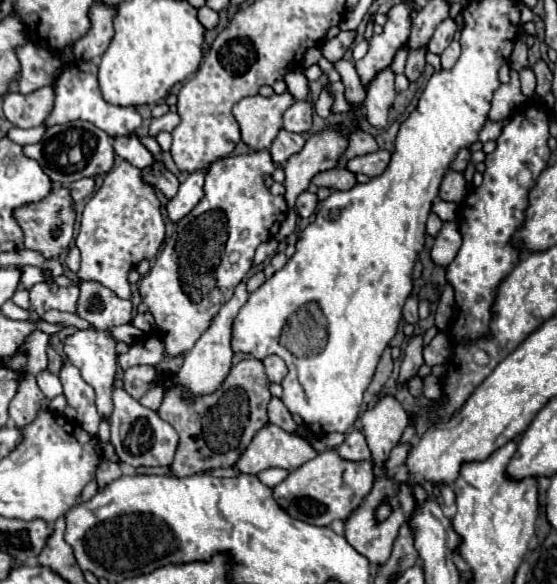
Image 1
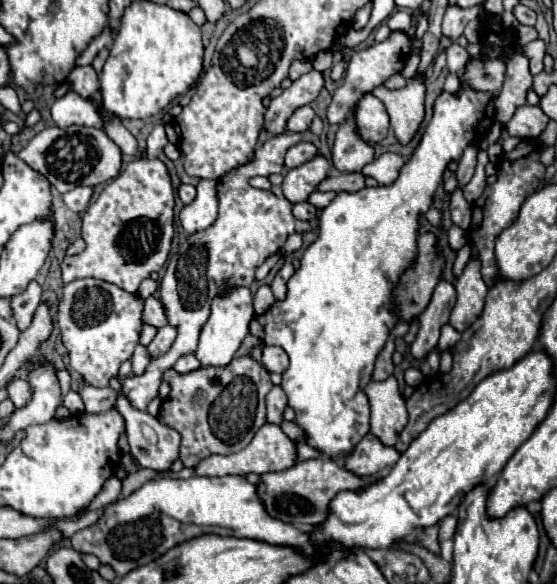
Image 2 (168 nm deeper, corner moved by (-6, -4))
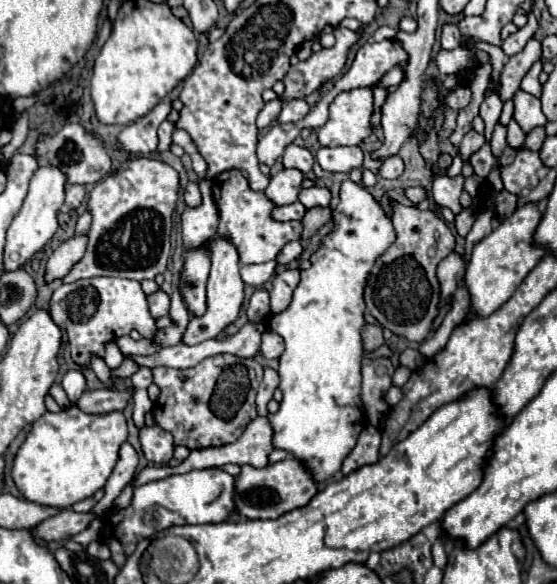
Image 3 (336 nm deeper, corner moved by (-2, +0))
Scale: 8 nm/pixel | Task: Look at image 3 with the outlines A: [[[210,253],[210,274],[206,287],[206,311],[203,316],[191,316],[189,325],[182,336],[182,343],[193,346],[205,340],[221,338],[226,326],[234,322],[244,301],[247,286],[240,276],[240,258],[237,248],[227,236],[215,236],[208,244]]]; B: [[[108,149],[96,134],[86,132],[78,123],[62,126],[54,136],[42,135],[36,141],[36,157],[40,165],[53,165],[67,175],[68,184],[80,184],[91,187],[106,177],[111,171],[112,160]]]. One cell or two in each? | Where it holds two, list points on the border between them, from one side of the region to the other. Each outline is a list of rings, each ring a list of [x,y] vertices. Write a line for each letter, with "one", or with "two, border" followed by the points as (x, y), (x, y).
A: one
B: one

